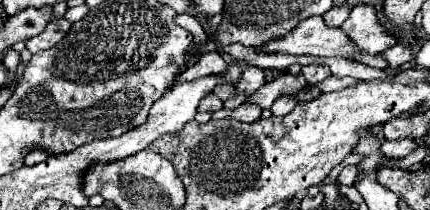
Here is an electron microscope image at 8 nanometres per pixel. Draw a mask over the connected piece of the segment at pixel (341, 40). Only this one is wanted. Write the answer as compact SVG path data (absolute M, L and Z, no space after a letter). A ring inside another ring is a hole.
M313 16L309 20L301 20L301 24L297 24L297 28L293 28L291 32L287 32L285 36L281 36L277 40L269 40L269 44L263 44L259 50L273 52L273 54L275 52L285 52L285 54L311 54L311 56L339 56L339 58L353 58L353 60L369 64L373 68L387 68L387 62L379 54L377 56L361 54L341 28L325 26L321 16Z

